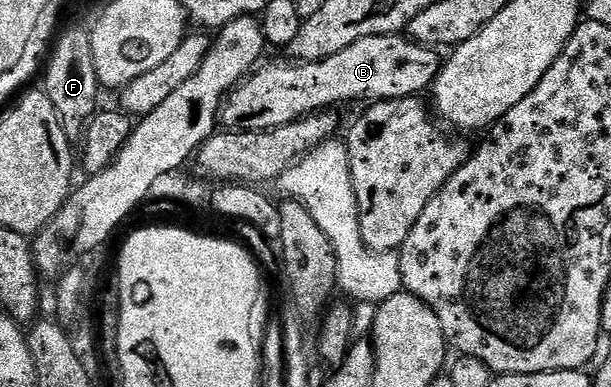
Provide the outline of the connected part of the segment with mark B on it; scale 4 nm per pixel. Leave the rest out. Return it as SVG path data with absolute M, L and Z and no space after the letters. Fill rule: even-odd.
M393 34L391 36L371 36L370 38L358 38L358 42L354 42L350 46L346 46L346 50L338 50L338 54L330 54L330 58L325 60L309 60L307 62L291 62L292 64L268 64L257 67L247 80L232 89L227 98L224 100L224 106L220 110L219 123L228 130L239 130L242 132L267 132L270 128L281 128L287 124L294 123L295 120L312 115L314 112L331 109L332 104L348 104L351 100L368 100L364 102L375 102L378 100L404 100L408 96L419 97L420 92L427 93L432 85L436 82L436 76L440 73L442 67L442 56L437 49L428 47L427 44L418 44L415 40L404 34Z

